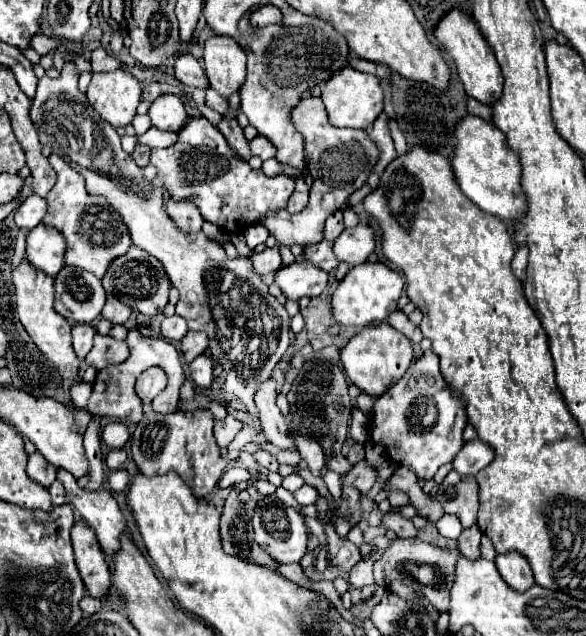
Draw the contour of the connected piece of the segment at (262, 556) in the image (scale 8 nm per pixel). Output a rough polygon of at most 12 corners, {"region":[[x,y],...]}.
{"region":[[258,491],[248,503],[226,497],[220,521],[222,547],[230,555],[278,571],[278,563],[252,539],[250,517]]}

